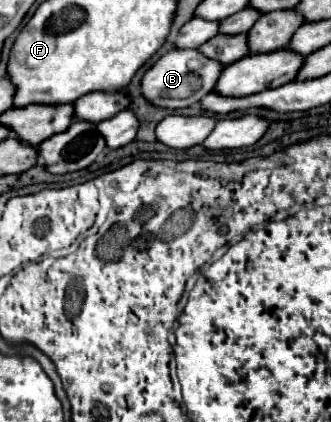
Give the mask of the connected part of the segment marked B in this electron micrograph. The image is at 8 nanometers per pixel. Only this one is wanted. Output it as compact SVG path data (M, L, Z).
M172 50L144 72L140 80L140 94L146 98L148 104L158 108L186 108L212 92L212 84L216 84L216 76L220 76L222 68L224 66L214 64L214 60L204 60L198 50Z

